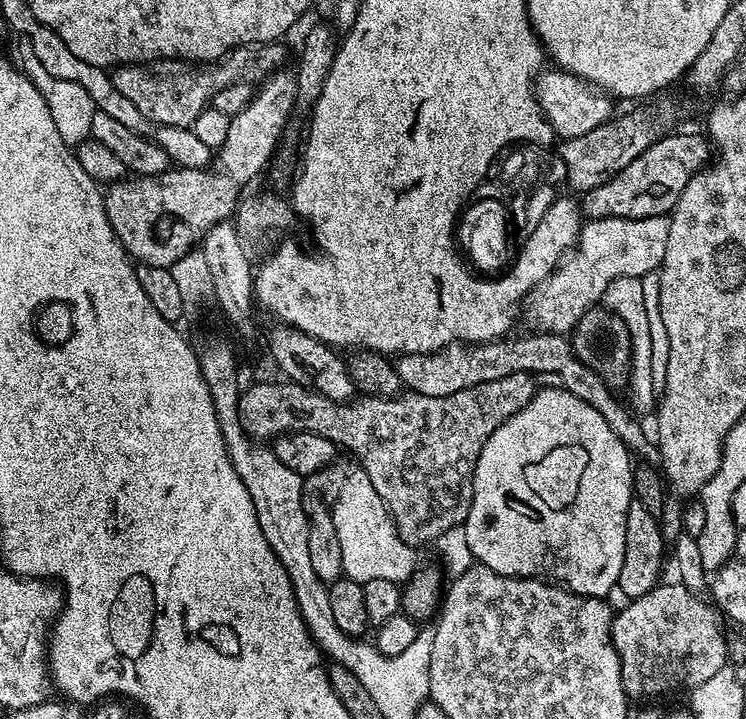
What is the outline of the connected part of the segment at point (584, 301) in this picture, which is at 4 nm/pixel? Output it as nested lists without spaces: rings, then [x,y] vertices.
[[[613,216],[601,220],[589,219],[588,225],[585,223],[579,229],[580,241],[576,244],[576,253],[569,260],[567,257],[527,297],[523,308],[524,316],[532,327],[529,329],[552,332],[556,336],[571,333],[582,314],[603,301],[606,286],[610,286],[614,278],[644,278],[647,272],[655,273],[666,254],[668,221],[668,216],[651,216],[641,220]]]

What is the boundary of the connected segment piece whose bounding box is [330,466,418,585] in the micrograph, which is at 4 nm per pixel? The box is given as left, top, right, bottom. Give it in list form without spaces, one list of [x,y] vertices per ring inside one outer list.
[[[356,466],[349,471],[330,511],[334,518],[334,530],[338,530],[338,543],[342,546],[342,566],[347,579],[357,580],[364,585],[374,578],[386,578],[400,584],[407,582],[413,572],[417,571],[417,549],[402,542],[392,515],[386,510],[382,498],[378,498],[378,490],[374,490],[374,482],[370,482],[363,468]]]

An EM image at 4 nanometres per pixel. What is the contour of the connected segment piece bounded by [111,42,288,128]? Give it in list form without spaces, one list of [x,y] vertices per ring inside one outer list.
[[[283,43],[243,44],[220,60],[193,62],[191,60],[149,60],[143,64],[126,64],[111,73],[114,86],[125,98],[130,98],[138,110],[155,124],[192,128],[196,118],[211,105],[218,90],[235,84],[259,85],[267,76],[281,71],[288,60]]]

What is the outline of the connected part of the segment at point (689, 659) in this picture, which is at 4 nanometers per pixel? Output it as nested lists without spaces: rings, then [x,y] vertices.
[[[661,582],[642,598],[625,603],[625,608],[612,617],[612,645],[620,655],[622,686],[629,701],[648,700],[651,696],[664,696],[679,688],[691,690],[702,686],[706,678],[718,674],[730,660],[730,644],[724,641],[724,628],[716,621],[718,612],[707,599],[690,591],[686,585]]]

